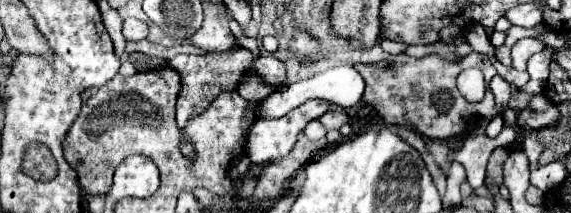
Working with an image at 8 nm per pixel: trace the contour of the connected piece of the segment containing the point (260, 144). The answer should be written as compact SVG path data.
M311 99L307 100L305 104L297 106L295 110L291 110L289 114L281 116L281 118L273 118L273 120L257 120L253 124L253 128L249 130L249 136L247 136L247 154L251 158L251 162L255 164L267 164L271 160L279 160L283 156L287 156L295 142L297 142L297 136L299 132L307 126L307 122L323 116L327 110L336 110L339 107L331 102L325 102L321 99Z

